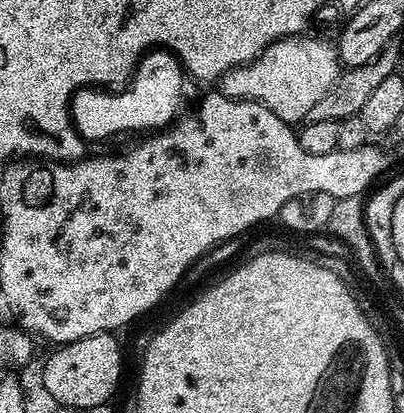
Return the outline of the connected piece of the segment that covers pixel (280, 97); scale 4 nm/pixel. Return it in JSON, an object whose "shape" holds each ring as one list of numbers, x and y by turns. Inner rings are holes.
{"shape":[[315,36,277,38,252,62,226,70,223,77,218,79,218,93,259,102,269,108,269,112,281,116,281,120,292,124,302,123,309,108,313,108,313,104,317,104,317,100,321,100,321,96,333,88,341,73,338,49,323,38,311,37]]}

